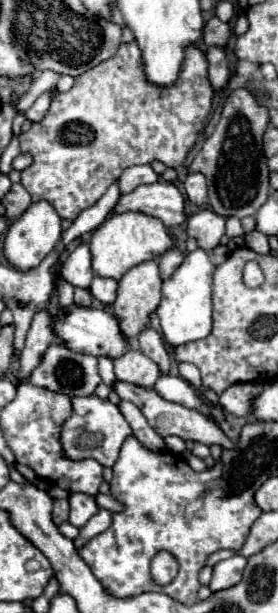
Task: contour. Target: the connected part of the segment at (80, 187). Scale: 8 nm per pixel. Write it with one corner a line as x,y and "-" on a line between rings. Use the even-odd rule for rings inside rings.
136,42
122,44
114,58
104,60
102,64
84,72
80,78
76,78
68,92
56,94
44,120
32,124
32,130
20,134
20,148
34,156
32,166
22,172
22,186
30,192
32,202
46,200
54,206
60,218
74,220
82,210
100,200
100,196
124,168
150,164
152,160
160,160
170,168
178,168
204,128
204,120
212,108
212,96
214,88
208,80
208,60
206,54
196,46
186,50
184,70
180,72
176,86
160,90
156,86
148,86
-
74,128
82,128
82,134
74,134

